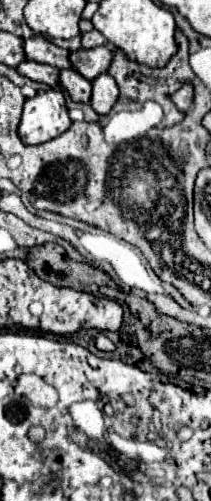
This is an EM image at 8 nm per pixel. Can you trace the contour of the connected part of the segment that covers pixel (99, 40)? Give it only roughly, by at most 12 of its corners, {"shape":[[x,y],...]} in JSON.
{"shape":[[98,30],[82,34],[84,48],[106,44]]}

